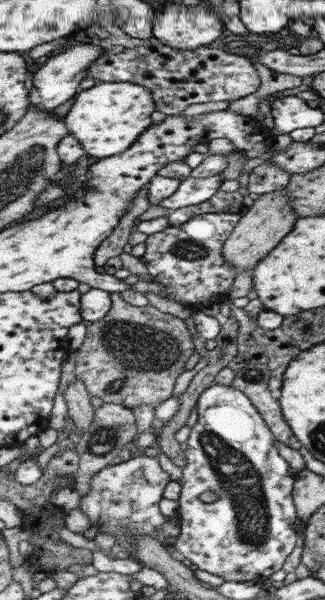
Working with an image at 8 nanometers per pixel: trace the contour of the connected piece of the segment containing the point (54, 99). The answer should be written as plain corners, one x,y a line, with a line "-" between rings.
77,43
77,45
69,45
65,47
61,53
49,57
41,63
39,68
33,73
33,84
31,90
27,94
27,101
29,101
29,107
33,109
41,109
45,113
49,113
59,107
61,103
65,103
69,97
79,90
78,85
81,79
85,78
85,72
89,68
89,64
93,60
97,59
97,56
101,54
101,47
97,45
89,45
89,43

